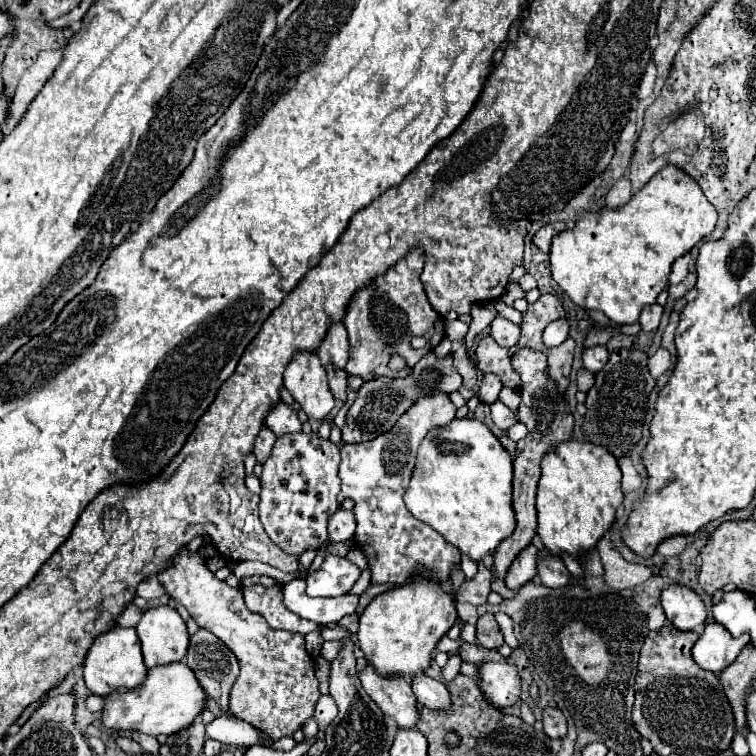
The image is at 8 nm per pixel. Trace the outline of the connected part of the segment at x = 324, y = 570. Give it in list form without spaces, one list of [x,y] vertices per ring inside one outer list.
[[[326,556],[324,564],[306,576],[308,596],[318,598],[336,598],[352,590],[354,582],[360,578],[362,570],[352,564],[348,558]]]

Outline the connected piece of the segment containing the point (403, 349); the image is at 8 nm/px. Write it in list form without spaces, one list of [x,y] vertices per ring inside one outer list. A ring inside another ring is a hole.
[[[414,246],[402,260],[398,260],[398,264],[388,268],[388,272],[376,276],[370,286],[364,286],[354,292],[344,316],[344,326],[350,338],[350,360],[344,368],[348,374],[360,376],[364,382],[380,376],[406,376],[408,368],[412,368],[424,354],[432,352],[434,346],[444,338],[444,320],[430,306],[424,286],[420,282],[422,270],[424,250],[420,246]],[[412,336],[426,338],[426,346],[422,350],[414,350],[410,346]],[[392,354],[400,354],[406,360],[406,370],[392,372],[388,368],[388,360]]]

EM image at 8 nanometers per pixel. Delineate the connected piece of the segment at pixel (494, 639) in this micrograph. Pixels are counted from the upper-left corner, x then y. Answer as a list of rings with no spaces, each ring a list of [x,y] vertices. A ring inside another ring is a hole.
[[[484,614],[484,616],[478,618],[476,638],[478,638],[480,646],[484,646],[488,650],[496,650],[498,646],[504,644],[504,638],[502,638],[500,626],[494,620],[494,614]]]

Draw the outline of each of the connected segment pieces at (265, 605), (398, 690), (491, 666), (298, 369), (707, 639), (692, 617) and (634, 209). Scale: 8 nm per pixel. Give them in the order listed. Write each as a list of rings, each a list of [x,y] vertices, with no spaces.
[[[248,576],[240,580],[240,590],[244,594],[246,606],[266,618],[266,622],[276,630],[292,630],[302,636],[316,630],[318,624],[310,622],[284,606],[282,584],[270,576]]]
[[[366,666],[358,672],[360,684],[366,694],[380,706],[380,710],[392,718],[400,728],[414,728],[418,722],[416,700],[408,678],[404,676],[382,676],[374,666]]]
[[[482,662],[476,666],[478,670],[478,686],[484,694],[484,700],[496,708],[496,710],[504,710],[504,708],[510,708],[514,706],[518,700],[520,700],[520,674],[518,674],[518,668],[510,662]]]
[[[298,352],[288,362],[284,370],[284,388],[310,420],[322,422],[334,408],[334,396],[326,382],[326,370],[314,352]]]
[[[706,624],[704,634],[692,648],[692,656],[704,670],[712,670],[718,674],[736,660],[736,656],[748,642],[748,634],[734,638],[722,624]]]
[[[668,586],[660,596],[666,618],[678,630],[698,630],[706,622],[706,606],[702,598],[686,586]]]
[[[664,166],[642,186],[622,208],[600,208],[596,212],[584,210],[574,228],[566,228],[552,236],[550,266],[552,278],[566,292],[566,296],[580,308],[604,312],[616,324],[634,324],[640,310],[656,302],[656,296],[666,288],[668,274],[678,256],[688,254],[700,240],[710,236],[716,228],[716,212],[708,204],[698,182],[678,166]]]

